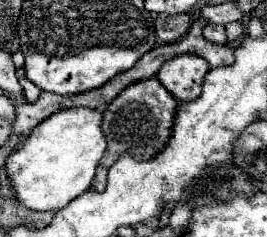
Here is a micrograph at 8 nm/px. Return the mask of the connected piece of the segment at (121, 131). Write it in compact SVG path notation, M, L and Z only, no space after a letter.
M142 80L138 84L130 84L120 96L116 96L104 110L102 116L102 132L106 136L108 148L96 168L96 176L92 180L90 190L104 192L106 188L106 174L108 168L122 156L130 154L136 160L148 160L154 158L166 144L172 134L174 118L176 118L178 100L156 80Z

